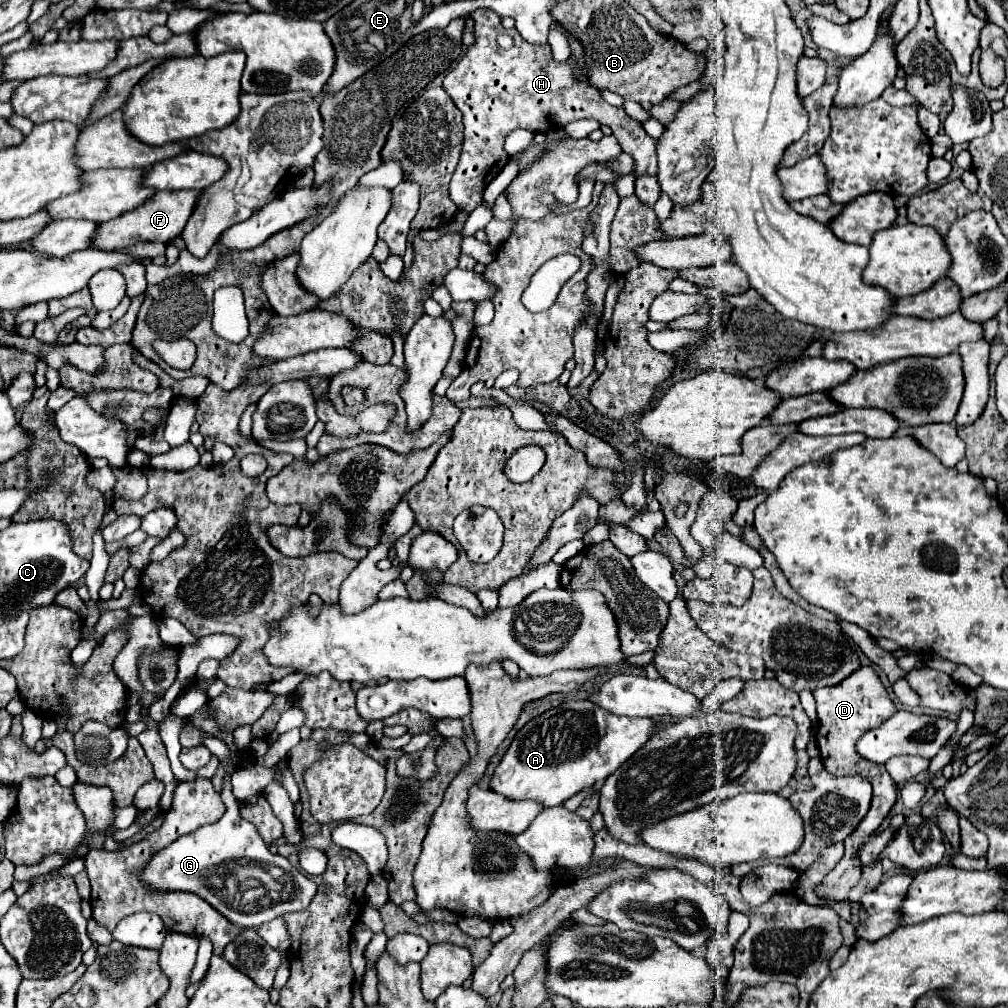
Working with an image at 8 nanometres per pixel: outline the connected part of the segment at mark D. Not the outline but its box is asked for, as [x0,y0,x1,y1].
[813,665,897,901]

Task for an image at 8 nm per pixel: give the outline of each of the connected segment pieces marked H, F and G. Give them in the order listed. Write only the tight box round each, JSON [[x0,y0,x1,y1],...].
[[443,9,657,211],[93,191,203,249],[139,769,317,929]]

